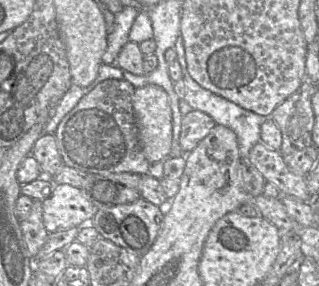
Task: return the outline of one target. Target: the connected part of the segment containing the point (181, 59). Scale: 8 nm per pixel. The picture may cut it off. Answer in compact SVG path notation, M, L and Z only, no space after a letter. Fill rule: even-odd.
M182 34L178 35L174 48L176 50L177 60L182 69L182 79L186 86L184 100L191 106L191 108L193 108L193 110L202 111L212 117L217 125L226 126L234 131L238 140L240 157L248 159L249 152L253 146L261 142L261 125L266 117L244 109L232 101L216 95L200 86L188 73Z

